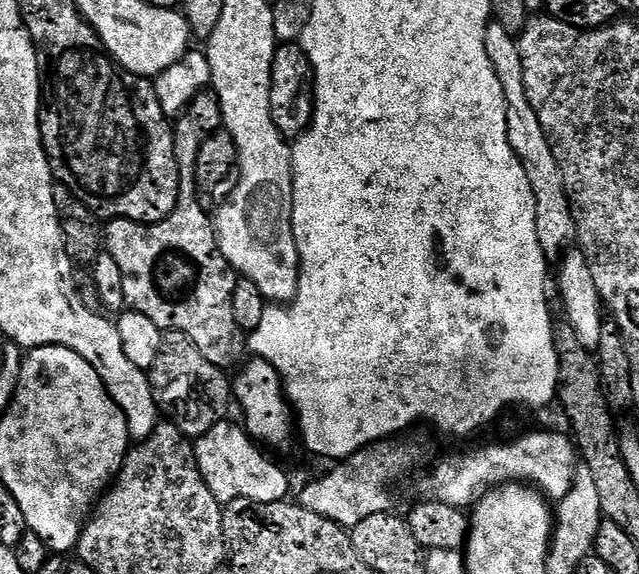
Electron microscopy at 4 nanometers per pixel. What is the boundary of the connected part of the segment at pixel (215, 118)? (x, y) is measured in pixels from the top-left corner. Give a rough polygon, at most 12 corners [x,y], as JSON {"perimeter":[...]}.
{"perimeter":[[215,93],[174,123],[180,199],[160,223],[113,219],[124,302],[236,369],[238,276],[196,200]]}

